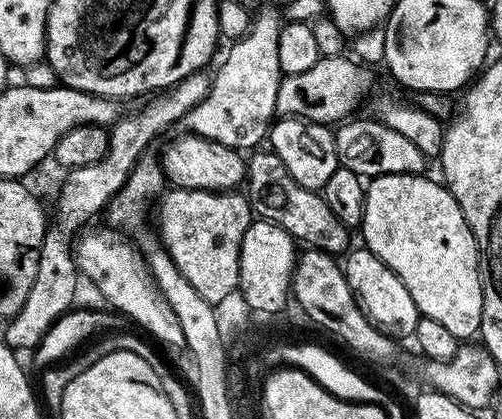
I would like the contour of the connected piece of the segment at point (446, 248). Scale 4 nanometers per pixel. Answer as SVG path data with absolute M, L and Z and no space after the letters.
M398 173L372 177L366 182L365 215L361 226L362 244L381 263L385 263L405 283L413 303L417 303L420 314L429 319L437 319L446 329L461 339L476 336L481 327L483 310L483 288L479 274L479 248L473 231L446 184L438 180L430 181L427 175L418 173Z

